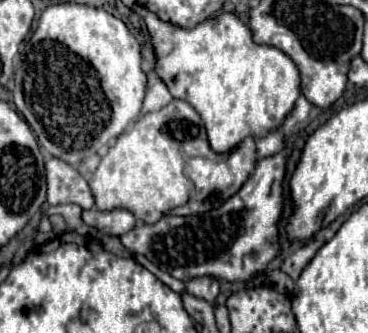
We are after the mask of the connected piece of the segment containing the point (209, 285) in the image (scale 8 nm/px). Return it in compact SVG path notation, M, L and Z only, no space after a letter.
M196 277L196 279L190 279L186 283L186 289L190 295L198 297L198 299L204 299L208 303L214 303L216 295L218 295L218 279L214 277Z

